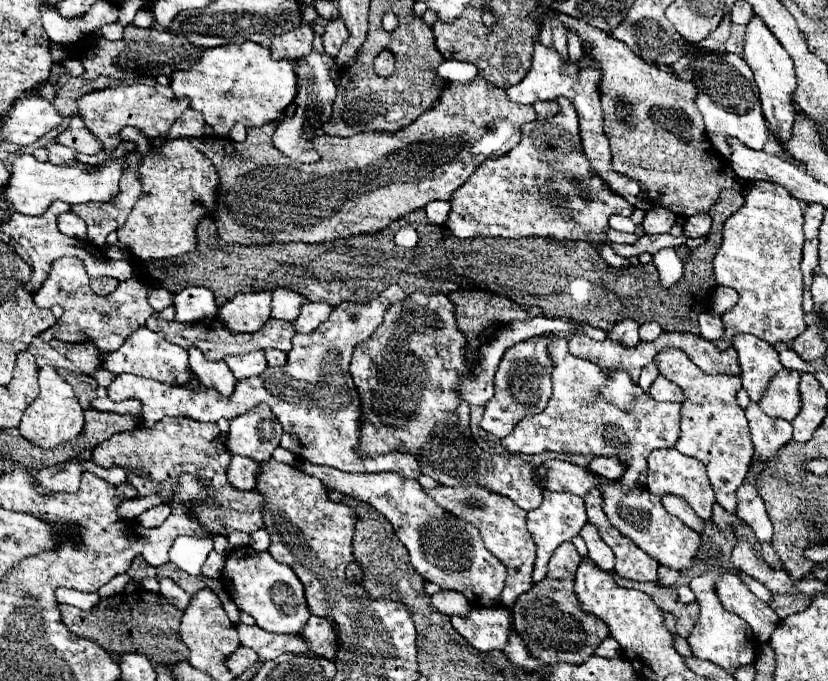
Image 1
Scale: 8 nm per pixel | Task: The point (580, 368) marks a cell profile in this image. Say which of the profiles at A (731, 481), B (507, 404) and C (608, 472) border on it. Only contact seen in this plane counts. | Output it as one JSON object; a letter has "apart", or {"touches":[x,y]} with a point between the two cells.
{"A":{"touches":[679,424]},"B":{"touches":[548,397]},"C":{"touches":[619,463]}}

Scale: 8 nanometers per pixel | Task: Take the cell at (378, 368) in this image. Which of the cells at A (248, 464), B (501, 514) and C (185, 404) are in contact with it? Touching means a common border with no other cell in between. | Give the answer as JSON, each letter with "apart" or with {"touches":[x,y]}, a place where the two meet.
{"A":"apart","B":{"touches":[489,489]},"C":{"touches":[359,428]}}

